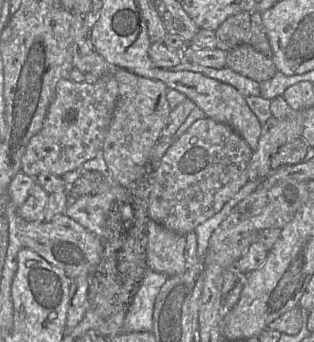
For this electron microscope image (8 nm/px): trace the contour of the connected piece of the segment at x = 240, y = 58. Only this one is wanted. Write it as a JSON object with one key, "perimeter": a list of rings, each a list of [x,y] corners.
{"perimeter":[[[249,43],[227,51],[226,67],[259,83],[269,80],[278,72],[270,55],[264,55]]]}

